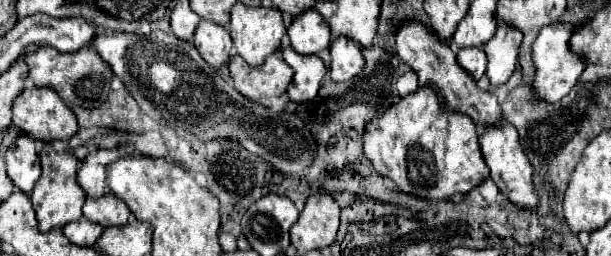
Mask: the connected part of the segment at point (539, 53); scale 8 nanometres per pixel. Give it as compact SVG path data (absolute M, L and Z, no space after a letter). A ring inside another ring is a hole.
M567 22L549 24L539 32L537 40L533 42L533 62L537 66L533 88L537 96L547 102L555 102L567 96L567 92L577 84L579 76L585 70L585 60L581 58L581 54L575 54L569 48L569 38L573 36L573 30L575 30L573 24L567 24Z

